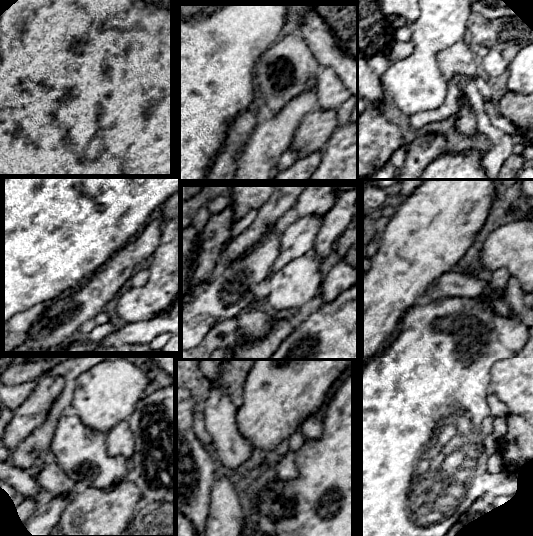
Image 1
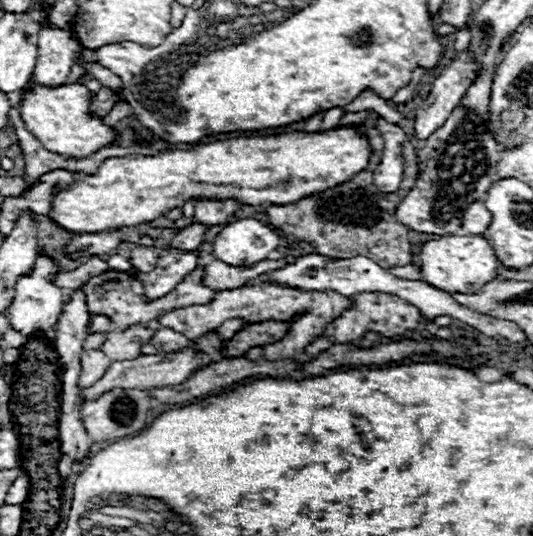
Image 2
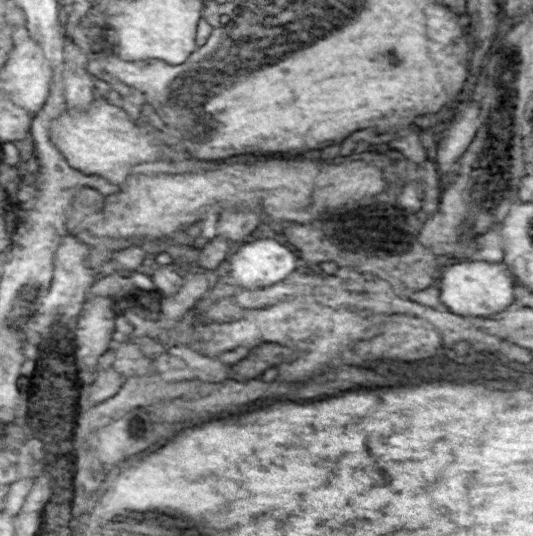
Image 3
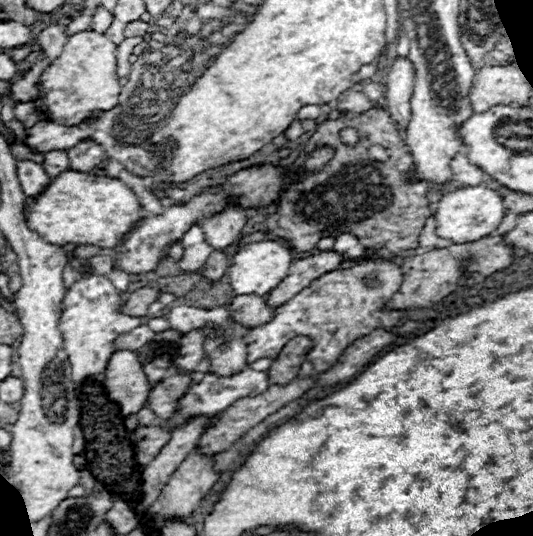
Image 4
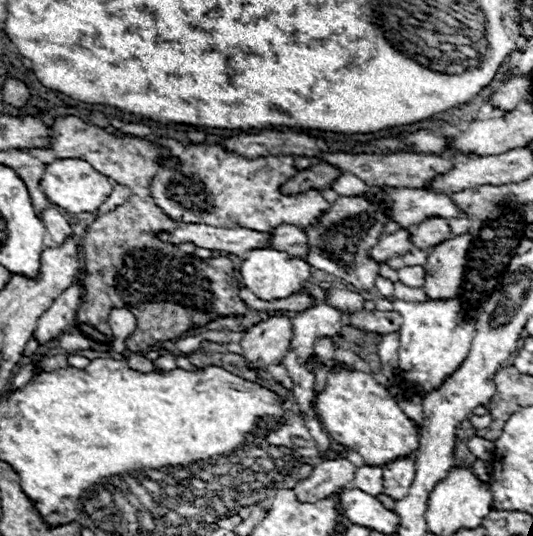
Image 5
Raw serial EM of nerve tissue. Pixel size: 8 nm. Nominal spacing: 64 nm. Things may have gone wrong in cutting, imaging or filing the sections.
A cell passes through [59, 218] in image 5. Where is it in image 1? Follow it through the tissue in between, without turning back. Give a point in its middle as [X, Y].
[120, 440]

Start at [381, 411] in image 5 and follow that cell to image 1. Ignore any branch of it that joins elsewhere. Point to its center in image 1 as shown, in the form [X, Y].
[532, 253]

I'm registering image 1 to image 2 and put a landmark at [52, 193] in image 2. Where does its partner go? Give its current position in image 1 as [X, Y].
[480, 190]

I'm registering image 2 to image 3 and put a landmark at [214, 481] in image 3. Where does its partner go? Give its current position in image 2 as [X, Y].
[200, 462]

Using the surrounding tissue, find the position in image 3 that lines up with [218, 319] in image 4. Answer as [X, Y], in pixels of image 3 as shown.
[203, 298]

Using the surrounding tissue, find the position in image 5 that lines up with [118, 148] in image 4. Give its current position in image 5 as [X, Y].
[311, 454]

